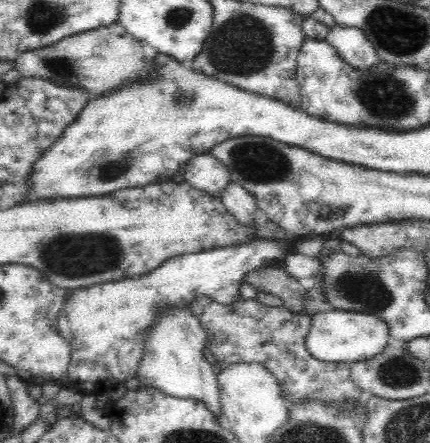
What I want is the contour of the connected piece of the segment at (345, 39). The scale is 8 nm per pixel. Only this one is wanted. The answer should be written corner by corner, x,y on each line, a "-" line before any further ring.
335,23
329,27
325,40
337,50
343,61
355,69
361,71
371,69
379,61
373,44
368,40
364,31
357,27
345,27

